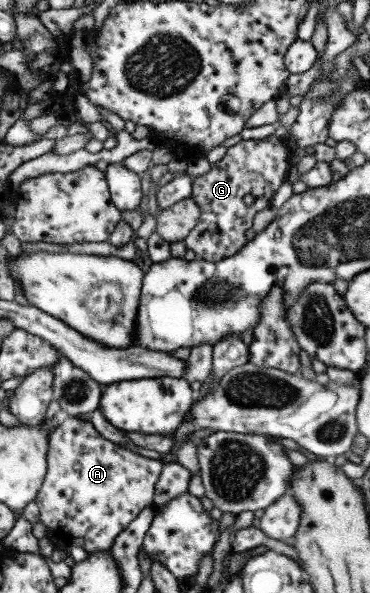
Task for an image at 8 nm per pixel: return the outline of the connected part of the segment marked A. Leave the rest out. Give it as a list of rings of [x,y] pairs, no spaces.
[[[69,416],[59,426],[55,426],[52,429],[51,436],[49,436],[49,449],[47,452],[47,474],[45,474],[45,480],[41,486],[39,494],[35,497],[35,501],[39,506],[40,521],[48,528],[47,537],[53,541],[63,538],[69,543],[71,547],[82,547],[87,553],[92,552],[107,552],[112,546],[113,542],[117,538],[117,535],[145,509],[154,503],[155,484],[159,480],[163,462],[161,460],[148,458],[135,453],[123,445],[116,444],[115,442],[105,439],[94,427],[91,421],[88,419],[79,419],[75,416]]]

